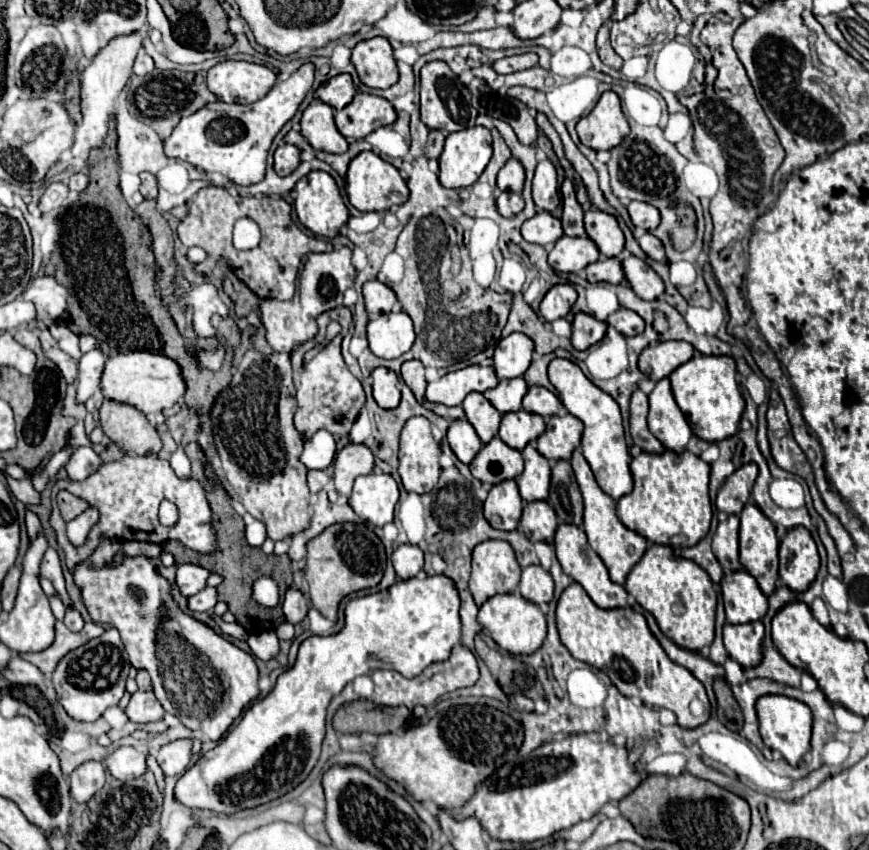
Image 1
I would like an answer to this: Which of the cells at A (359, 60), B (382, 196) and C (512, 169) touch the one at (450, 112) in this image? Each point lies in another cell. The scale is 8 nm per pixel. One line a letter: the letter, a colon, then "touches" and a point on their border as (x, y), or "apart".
A: apart
B: apart
C: apart

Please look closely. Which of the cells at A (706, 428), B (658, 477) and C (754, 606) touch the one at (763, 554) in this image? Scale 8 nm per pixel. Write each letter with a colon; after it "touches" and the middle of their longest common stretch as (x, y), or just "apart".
A: apart
B: apart
C: touches (755, 580)

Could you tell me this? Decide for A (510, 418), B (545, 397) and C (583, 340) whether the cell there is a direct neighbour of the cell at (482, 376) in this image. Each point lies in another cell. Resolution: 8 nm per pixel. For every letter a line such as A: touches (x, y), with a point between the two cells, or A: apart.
A: apart
B: apart
C: apart

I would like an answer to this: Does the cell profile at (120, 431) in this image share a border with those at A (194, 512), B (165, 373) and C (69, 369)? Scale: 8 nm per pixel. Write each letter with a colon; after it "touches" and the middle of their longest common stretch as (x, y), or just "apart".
A: touches (140, 455)
B: touches (128, 403)
C: apart

